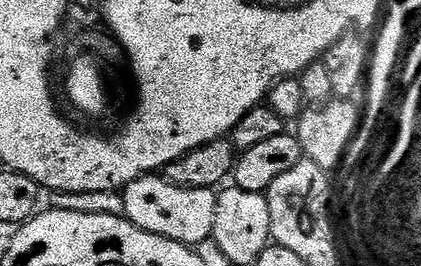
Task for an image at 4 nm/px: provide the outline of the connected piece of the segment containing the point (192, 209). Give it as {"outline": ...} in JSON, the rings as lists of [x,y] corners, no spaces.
{"outline":[[[159,174],[143,175],[123,188],[123,218],[129,219],[138,229],[149,231],[174,243],[208,243],[212,233],[212,221],[217,192],[203,187],[179,187]]]}

